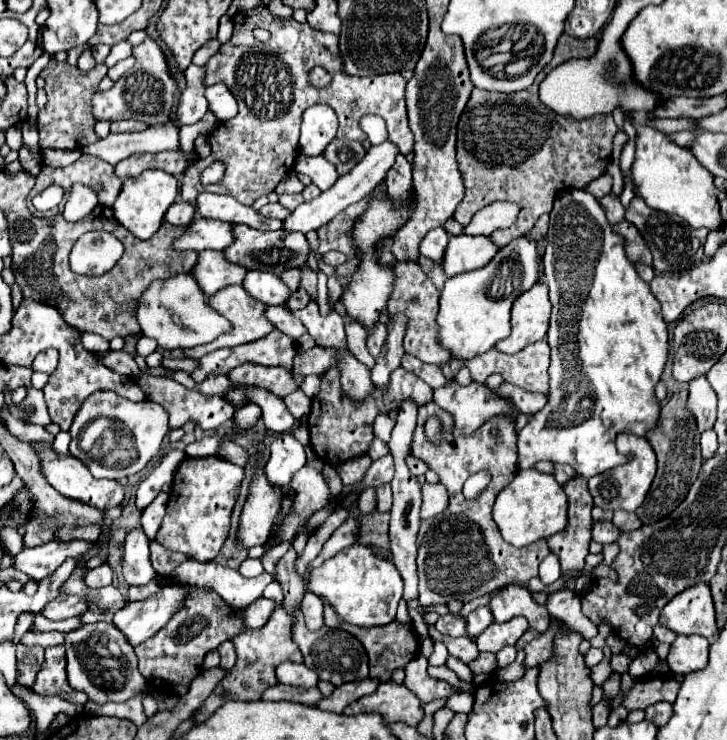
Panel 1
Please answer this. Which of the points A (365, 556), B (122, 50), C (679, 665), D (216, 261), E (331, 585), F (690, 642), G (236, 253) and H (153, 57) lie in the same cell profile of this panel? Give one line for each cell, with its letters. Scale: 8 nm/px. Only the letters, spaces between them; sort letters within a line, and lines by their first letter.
A E
B
C F
D
G
H

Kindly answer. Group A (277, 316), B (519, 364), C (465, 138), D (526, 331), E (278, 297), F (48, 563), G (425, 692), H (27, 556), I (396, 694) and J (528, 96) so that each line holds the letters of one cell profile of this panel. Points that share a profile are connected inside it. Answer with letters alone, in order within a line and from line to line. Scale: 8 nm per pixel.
A
B
C J
D
E
F H
G
I

